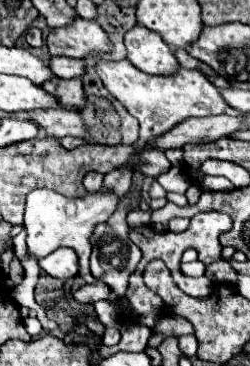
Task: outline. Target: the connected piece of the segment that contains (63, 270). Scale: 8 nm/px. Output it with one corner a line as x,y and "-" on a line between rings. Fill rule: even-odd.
58,249
56,253
50,253
38,263
50,277
56,277
64,283
74,275
78,275
78,257
72,249

